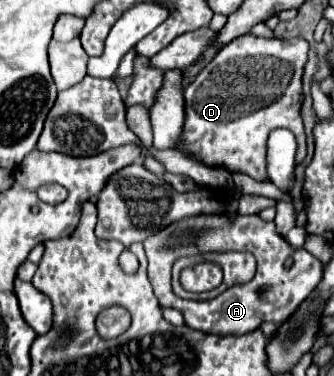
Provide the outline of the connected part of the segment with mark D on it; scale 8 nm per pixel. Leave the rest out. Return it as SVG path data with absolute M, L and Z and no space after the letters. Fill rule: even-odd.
M245 34L235 38L227 46L223 46L217 56L199 72L199 76L185 88L185 124L181 138L177 142L177 150L187 154L189 158L209 166L209 168L225 168L227 172L241 172L259 182L267 180L267 136L275 128L289 128L299 136L299 152L297 166L307 156L307 136L301 120L301 104L303 104L303 68L307 62L309 42L305 38L257 38L253 34Z

